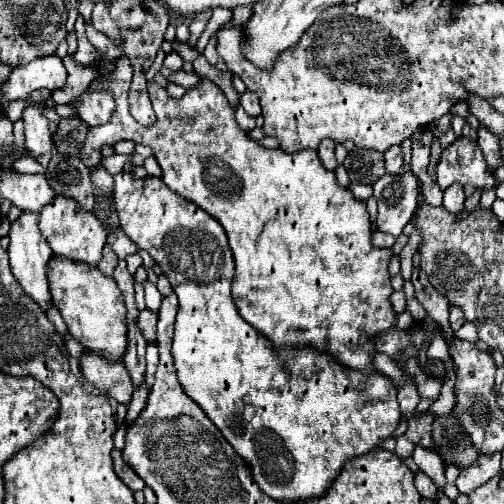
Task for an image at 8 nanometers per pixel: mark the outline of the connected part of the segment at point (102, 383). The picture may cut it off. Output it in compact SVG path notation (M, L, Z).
M87 353L81 359L81 371L89 379L93 387L97 387L103 395L113 397L117 403L129 405L129 399L133 395L133 385L127 369L123 367L123 361L117 363L105 363L99 355Z

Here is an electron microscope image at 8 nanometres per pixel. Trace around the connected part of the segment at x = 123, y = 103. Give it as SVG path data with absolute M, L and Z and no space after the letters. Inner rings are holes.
M121 55L119 59L115 61L115 71L107 77L99 77L91 83L91 89L109 89L113 95L115 95L115 101L117 101L117 111L113 113L111 121L101 125L101 127L91 127L89 135L87 135L87 141L81 149L81 159L83 163L91 169L95 167L99 161L101 161L101 147L103 145L115 145L117 141L123 141L123 139L131 139L135 143L143 143L143 145L149 145L153 149L153 155L157 159L157 163L161 165L163 169L163 181L165 185L179 193L181 197L193 201L195 205L199 205L201 209L205 209L211 217L215 217L225 233L227 233L227 239L229 239L229 247L233 251L233 257L235 257L235 279L233 279L233 287L231 287L231 295L233 295L233 301L239 309L239 315L249 323L253 325L263 337L267 337L275 347L311 347L319 353L327 353L331 355L333 359L339 359L347 369L355 369L355 371L367 371L367 373L375 373L375 367L373 367L373 359L377 355L377 349L375 349L375 343L377 343L377 335L379 333L385 333L389 329L395 327L395 319L397 319L397 313L389 301L391 293L393 293L393 287L391 287L391 281L389 281L389 261L393 259L393 251L391 249L375 249L373 243L371 243L371 221L369 221L369 213L365 209L365 203L357 201L349 189L341 187L335 179L335 173L333 171L325 171L325 167L321 165L321 159L317 155L315 149L305 149L305 151L297 151L297 153L285 153L281 149L265 149L261 147L257 141L251 141L247 137L247 133L243 129L239 129L237 121L235 121L235 109L227 103L227 97L225 93L221 91L219 85L215 85L213 81L209 81L207 77L201 77L199 85L195 85L193 89L187 89L185 95L181 99L171 99L163 87L159 87L157 83L149 83L149 97L153 101L153 109L155 109L155 115L157 115L157 121L151 125L151 127L145 127L141 123L137 123L131 113L129 113L129 103L127 103L127 93L129 93L129 83L132 80L132 67L129 65L129 59L127 55Z

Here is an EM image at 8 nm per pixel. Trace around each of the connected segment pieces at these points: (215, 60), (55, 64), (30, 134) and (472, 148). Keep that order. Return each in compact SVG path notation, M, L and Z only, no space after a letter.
M215 35L209 39L209 43L207 43L207 47L205 47L205 53L203 53L205 57L207 57L207 61L211 63L211 65L215 65L217 69L221 69L221 71L225 71L227 67L225 67L225 63L223 63L223 59L217 55L217 43L215 43Z
M57 55L35 59L27 65L19 65L13 69L11 79L5 83L3 91L7 99L27 99L27 95L35 89L57 91L65 87L67 69Z
M37 103L25 107L23 121L25 121L27 149L37 157L51 153L53 141L51 141L51 131L49 131L49 121L41 115L41 109L37 107Z
M467 137L455 139L455 143L441 153L435 173L441 189L447 189L453 183L473 185L477 189L497 187L495 175L489 169L479 145Z

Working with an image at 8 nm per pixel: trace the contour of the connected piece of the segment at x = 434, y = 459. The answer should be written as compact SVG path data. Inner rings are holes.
M417 445L413 451L413 459L419 465L419 469L431 477L431 481L437 487L437 493L443 493L443 487L447 481L445 481L445 465L443 465L441 457L433 449L425 449L425 447Z

